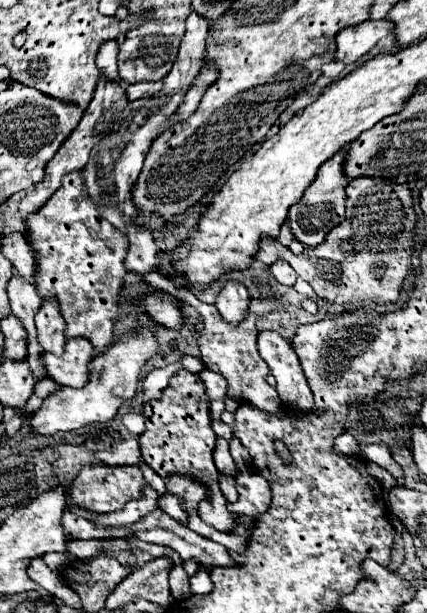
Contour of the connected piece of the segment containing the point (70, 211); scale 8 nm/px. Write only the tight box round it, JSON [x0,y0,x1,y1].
[25,171,127,353]

